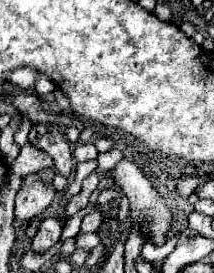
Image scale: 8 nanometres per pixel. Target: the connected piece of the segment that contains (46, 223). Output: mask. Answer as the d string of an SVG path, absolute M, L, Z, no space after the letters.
M44 218L38 226L38 232L36 236L32 238L32 250L34 252L46 252L50 250L58 240L60 240L60 234L62 234L62 228L60 228L60 220L58 218Z

